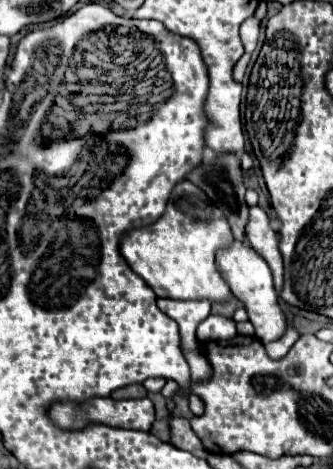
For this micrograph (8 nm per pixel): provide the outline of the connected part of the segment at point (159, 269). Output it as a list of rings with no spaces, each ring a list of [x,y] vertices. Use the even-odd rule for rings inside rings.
[[[184,179],[184,181],[180,181],[180,183],[174,185],[172,195],[170,195],[168,205],[166,205],[166,211],[164,211],[154,223],[140,228],[133,228],[125,233],[122,237],[122,241],[120,241],[120,253],[122,253],[122,257],[126,259],[126,263],[130,265],[130,269],[132,269],[136,275],[140,275],[140,277],[146,281],[146,285],[156,293],[156,297],[168,297],[168,299],[204,299],[204,297],[208,297],[210,301],[226,301],[226,299],[230,297],[230,287],[226,285],[226,281],[222,279],[222,275],[218,273],[218,269],[216,269],[216,265],[214,265],[214,253],[216,253],[216,249],[226,247],[226,245],[230,245],[232,241],[234,241],[232,231],[228,229],[228,221],[224,221],[224,215],[220,213],[220,209],[216,209],[216,205],[212,205],[212,203],[208,201],[206,193],[204,193],[200,187],[196,187],[196,185],[192,185],[190,181]]]

